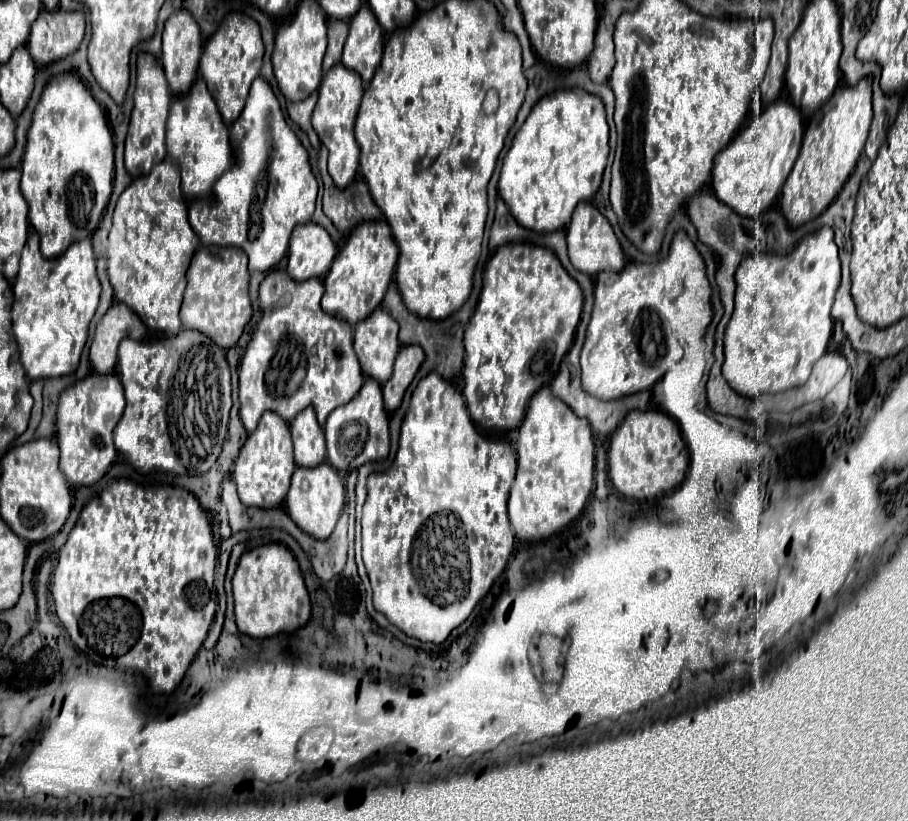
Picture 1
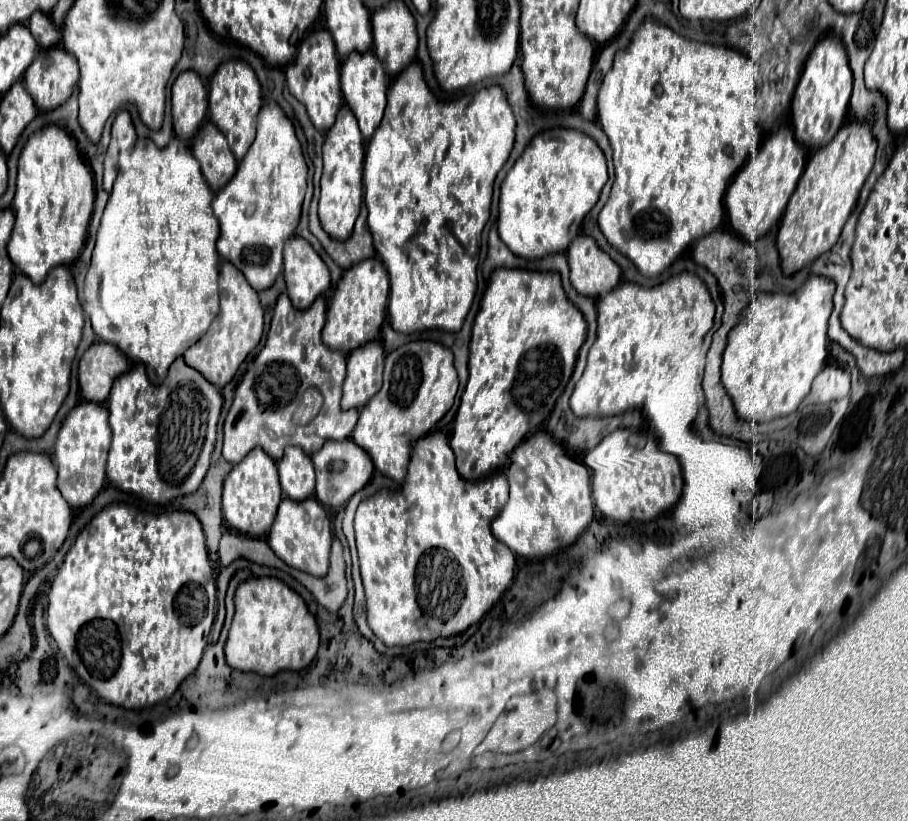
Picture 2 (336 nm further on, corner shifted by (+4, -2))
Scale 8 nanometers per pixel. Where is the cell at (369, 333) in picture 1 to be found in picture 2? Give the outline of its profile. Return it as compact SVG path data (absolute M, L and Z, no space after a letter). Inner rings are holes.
M370 340L348 354L348 372L344 380L342 408L364 408L382 388L384 372L384 346L380 340Z

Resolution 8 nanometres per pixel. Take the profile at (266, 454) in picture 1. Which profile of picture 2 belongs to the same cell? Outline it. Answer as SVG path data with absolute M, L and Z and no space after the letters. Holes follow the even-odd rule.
M254 448L246 460L238 462L224 480L222 510L226 524L248 536L264 536L276 516L276 508L282 500L282 488L278 484L276 460L272 460L262 448Z

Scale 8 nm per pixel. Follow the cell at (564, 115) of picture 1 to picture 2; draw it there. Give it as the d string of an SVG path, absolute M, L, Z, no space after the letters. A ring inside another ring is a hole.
M552 128L536 134L528 148L520 154L516 164L508 170L500 186L500 204L498 204L498 232L506 246L522 258L542 258L546 254L564 252L570 240L580 232L584 216L598 202L600 190L608 180L606 158L600 146L584 132L574 128Z

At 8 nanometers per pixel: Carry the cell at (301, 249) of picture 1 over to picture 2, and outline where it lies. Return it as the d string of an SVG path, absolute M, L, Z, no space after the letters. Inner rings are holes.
M292 236L284 244L284 278L288 296L298 310L306 310L330 288L328 266L302 236Z

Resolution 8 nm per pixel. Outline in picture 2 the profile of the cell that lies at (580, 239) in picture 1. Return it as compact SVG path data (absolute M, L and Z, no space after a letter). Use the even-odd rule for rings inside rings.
M578 234L566 250L570 280L582 296L598 298L622 280L620 266L596 244L592 236Z

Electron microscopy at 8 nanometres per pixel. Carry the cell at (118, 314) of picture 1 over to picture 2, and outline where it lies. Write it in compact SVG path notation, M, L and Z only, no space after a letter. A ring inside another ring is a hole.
M94 342L78 364L80 392L84 400L104 402L116 376L128 370L128 358L108 342Z

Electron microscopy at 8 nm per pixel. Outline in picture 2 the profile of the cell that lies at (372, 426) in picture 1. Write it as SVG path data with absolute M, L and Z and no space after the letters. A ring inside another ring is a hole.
M352 438L346 440L326 440L324 446L312 454L312 462L316 466L316 498L330 508L344 506L364 484L370 480L374 472L374 462L370 460L368 452L362 450Z

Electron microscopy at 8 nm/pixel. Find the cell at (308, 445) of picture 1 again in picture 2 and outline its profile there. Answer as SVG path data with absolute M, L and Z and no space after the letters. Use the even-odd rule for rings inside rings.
M286 448L282 460L278 460L278 472L280 472L280 484L286 498L292 500L304 500L314 496L314 464L310 456L302 452L302 448Z

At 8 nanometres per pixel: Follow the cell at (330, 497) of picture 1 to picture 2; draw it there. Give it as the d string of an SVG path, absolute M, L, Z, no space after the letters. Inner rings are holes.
M284 498L278 506L276 520L268 532L268 544L292 568L310 572L312 576L326 576L332 544L332 524L326 508L316 498L306 498L302 502Z

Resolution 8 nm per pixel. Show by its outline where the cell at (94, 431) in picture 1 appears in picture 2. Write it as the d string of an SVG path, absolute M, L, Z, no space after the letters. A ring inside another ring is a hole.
M78 402L62 422L54 446L58 488L70 506L84 508L102 490L106 482L108 448L110 448L110 422L106 408L98 402Z

